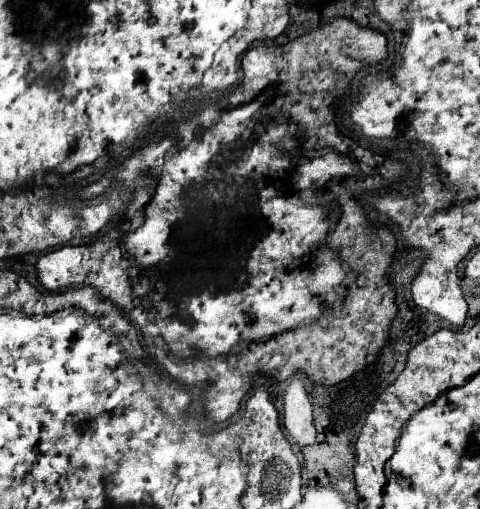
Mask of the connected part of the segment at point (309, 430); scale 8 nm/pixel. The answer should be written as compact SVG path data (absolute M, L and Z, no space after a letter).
M291 379L285 395L283 395L283 425L289 435L303 447L315 441L315 427L313 427L313 409L303 387L301 379Z

